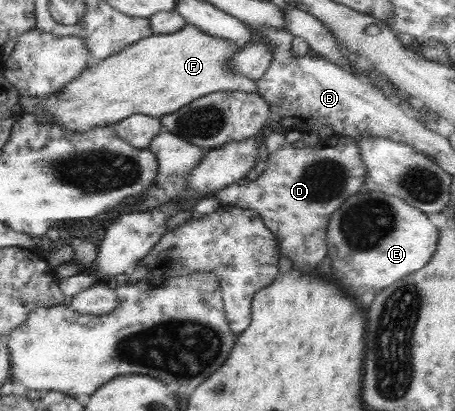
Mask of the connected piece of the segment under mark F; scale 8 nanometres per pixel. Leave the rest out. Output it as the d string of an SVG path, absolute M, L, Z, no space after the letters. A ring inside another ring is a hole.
M186 24L171 34L152 34L88 66L53 96L20 96L19 103L23 113L49 115L64 132L82 134L93 127L114 125L132 114L162 117L211 93L239 90L257 95L256 81L229 71L237 49L227 39L211 37L196 26Z

